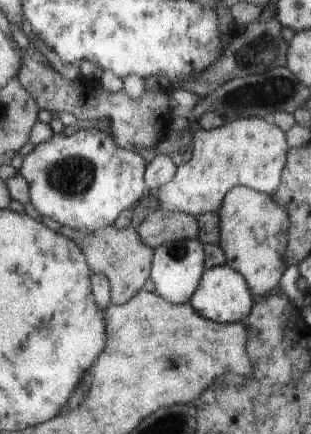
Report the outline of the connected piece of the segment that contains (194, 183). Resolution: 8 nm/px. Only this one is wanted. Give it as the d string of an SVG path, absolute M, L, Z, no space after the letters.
M248 117L225 122L214 130L203 130L199 121L192 121L190 128L193 130L193 156L189 162L177 167L171 181L156 191L161 209L198 217L207 213L218 213L222 209L226 196L238 186L245 186L245 188L267 194L267 196L278 191L278 186L282 182L281 166L286 168L285 158L289 156L285 134L275 126L275 123L269 124L269 121L263 118Z

